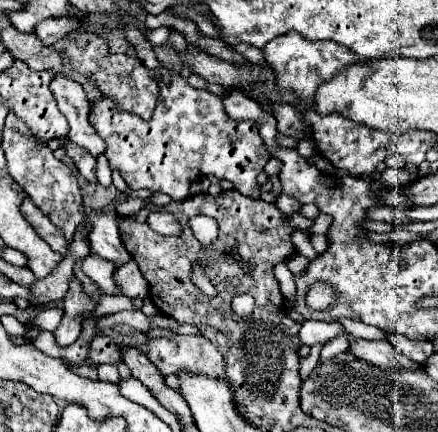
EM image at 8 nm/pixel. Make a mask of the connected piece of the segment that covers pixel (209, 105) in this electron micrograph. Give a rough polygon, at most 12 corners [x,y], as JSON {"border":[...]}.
{"border":[[178,72],[148,122],[110,96],[90,124],[132,190],[210,174],[258,200],[256,124]]}

